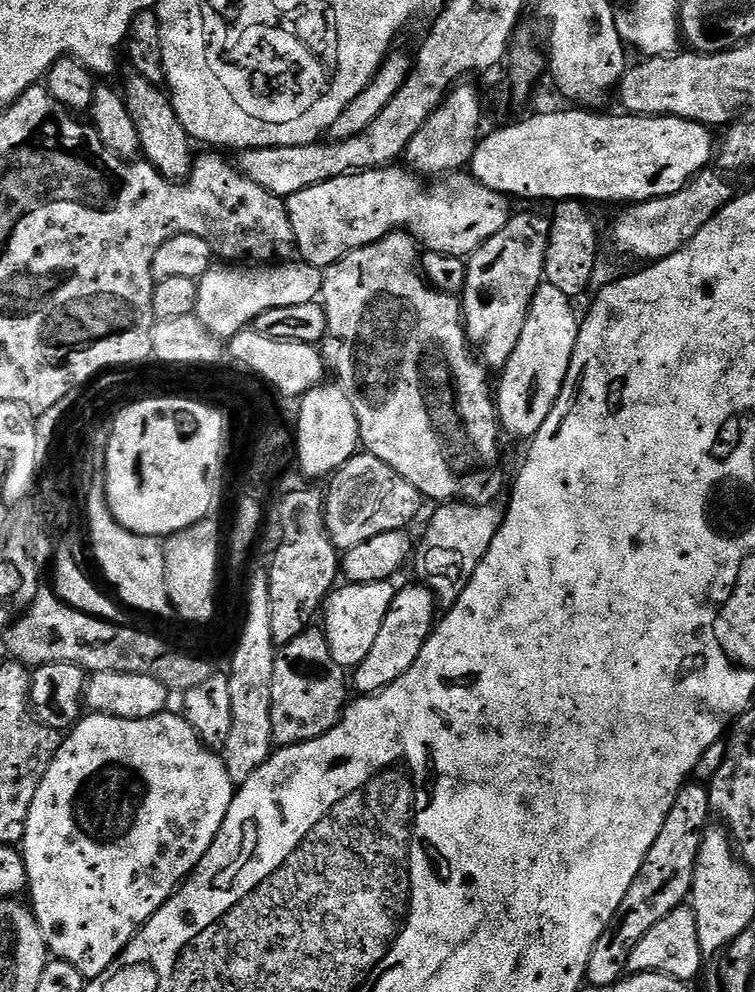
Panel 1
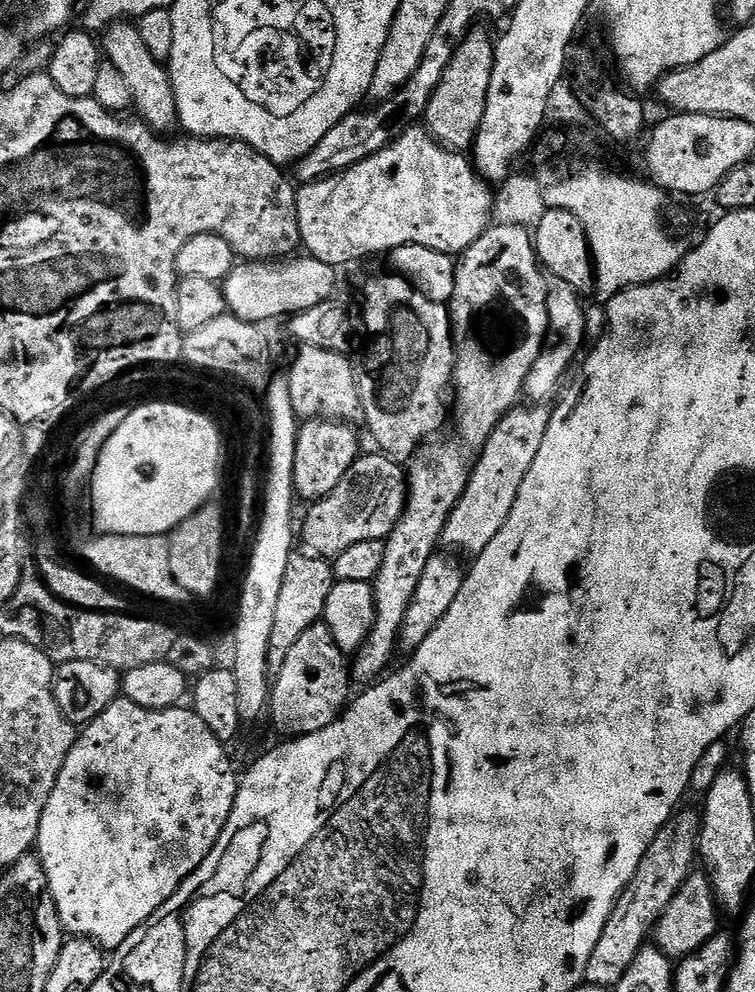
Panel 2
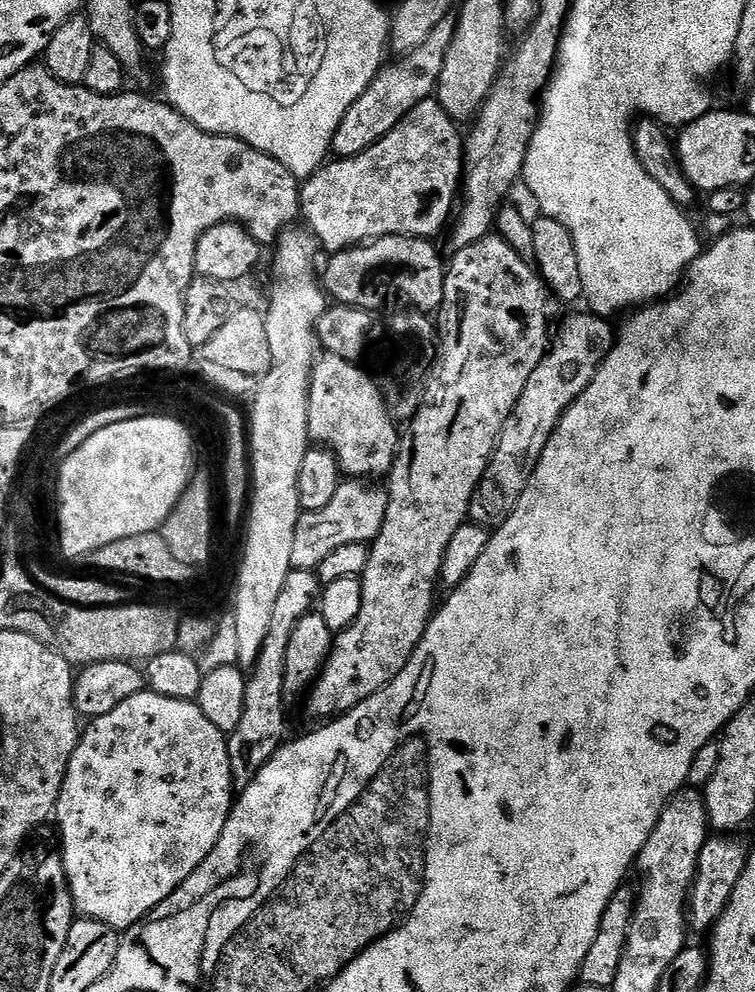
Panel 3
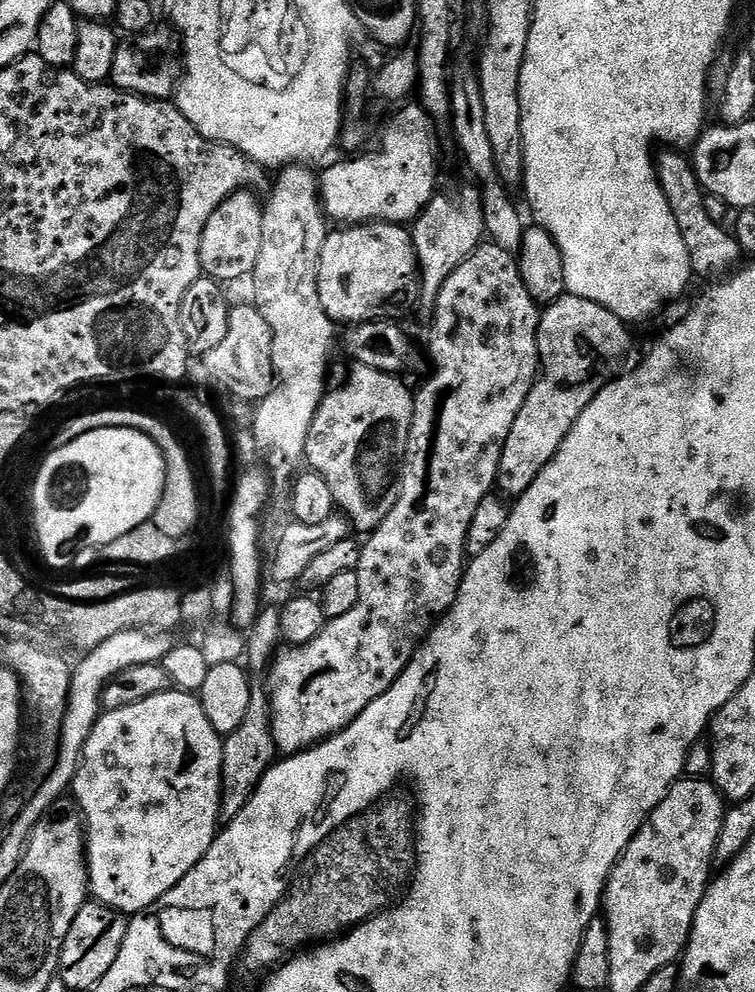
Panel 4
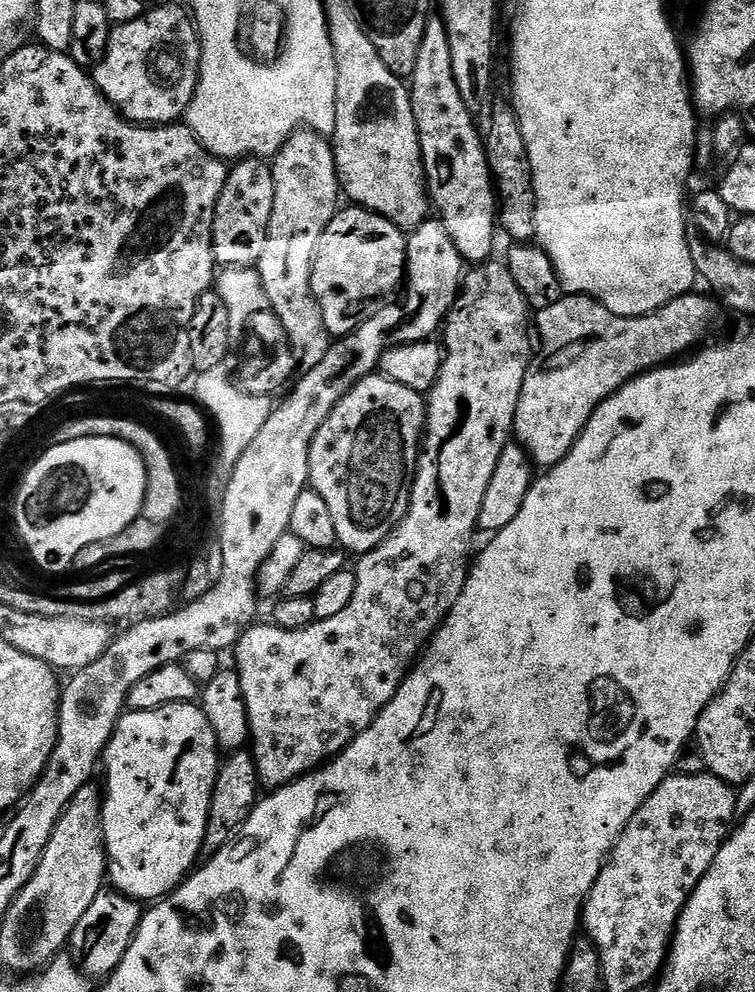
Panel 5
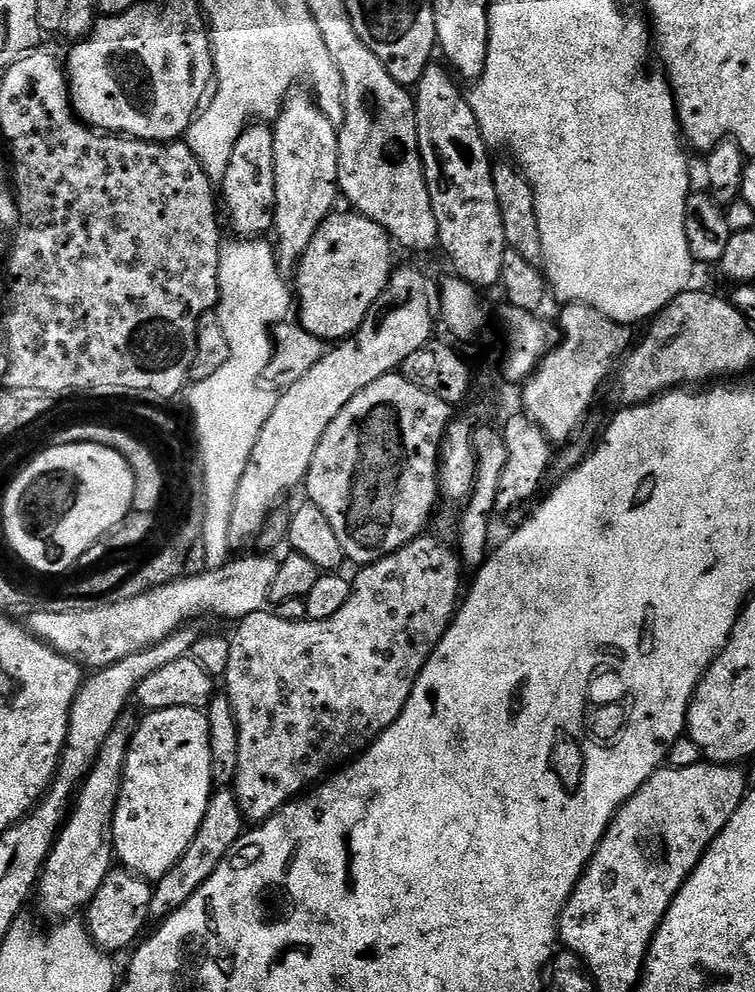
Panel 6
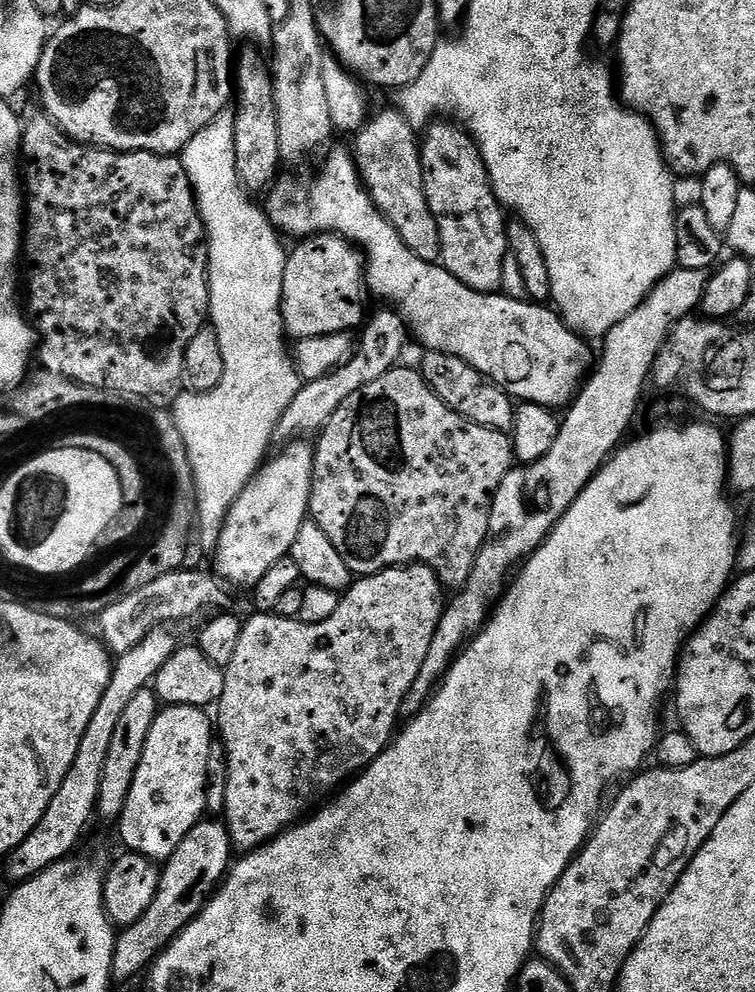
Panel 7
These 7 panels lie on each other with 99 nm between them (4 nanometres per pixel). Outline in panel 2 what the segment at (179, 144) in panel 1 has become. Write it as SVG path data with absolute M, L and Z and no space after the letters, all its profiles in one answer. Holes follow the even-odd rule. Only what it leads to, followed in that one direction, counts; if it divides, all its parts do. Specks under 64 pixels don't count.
M117 22L104 29L102 33L102 52L107 63L112 64L122 73L132 99L135 115L145 124L152 127L152 131L161 134L172 134L177 131L180 115L178 102L174 98L172 79L168 77L167 67L146 50L141 35L138 34L135 23Z

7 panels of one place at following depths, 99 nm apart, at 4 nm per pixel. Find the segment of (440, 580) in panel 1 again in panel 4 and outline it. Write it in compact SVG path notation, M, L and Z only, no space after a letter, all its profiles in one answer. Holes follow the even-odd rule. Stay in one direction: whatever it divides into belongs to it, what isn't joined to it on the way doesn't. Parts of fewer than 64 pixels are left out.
M565 294L560 300L555 300L553 304L547 305L540 313L540 325L536 331L538 338L538 350L540 351L540 366L536 373L536 381L532 384L530 394L526 394L526 402L522 402L522 410L518 410L518 418L514 418L514 426L510 430L510 434L506 438L506 442L502 446L502 454L500 455L500 472L496 475L497 489L505 492L505 497L519 498L534 482L534 478L538 478L538 474L542 474L544 467L554 458L554 454L558 450L558 446L562 446L562 442L566 438L566 434L570 434L570 430L574 426L574 422L582 414L582 410L586 410L586 406L590 406L590 402L595 398L596 393L604 387L605 383L613 379L616 367L623 362L628 356L628 351L632 348L632 332L627 323L619 320L613 312L606 306L602 306L598 302L590 302L586 298L578 298L571 294Z

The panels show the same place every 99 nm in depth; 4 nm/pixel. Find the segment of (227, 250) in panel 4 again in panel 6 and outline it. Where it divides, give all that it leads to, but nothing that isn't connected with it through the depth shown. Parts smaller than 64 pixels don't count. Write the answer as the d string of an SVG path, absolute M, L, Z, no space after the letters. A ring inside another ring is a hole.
M253 123L240 135L238 142L234 142L234 150L230 150L230 166L226 166L218 192L222 197L222 212L227 227L229 224L237 237L260 238L273 231L276 210L274 134L267 123Z

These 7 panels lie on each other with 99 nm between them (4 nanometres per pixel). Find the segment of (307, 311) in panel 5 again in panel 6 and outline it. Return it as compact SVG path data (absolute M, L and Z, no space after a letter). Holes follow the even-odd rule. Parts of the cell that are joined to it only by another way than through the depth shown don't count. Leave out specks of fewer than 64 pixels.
M289 95L284 109L274 121L274 174L276 175L276 210L274 213L274 251L281 273L288 274L299 265L306 246L324 219L332 215L338 200L337 125L322 114L311 95Z

